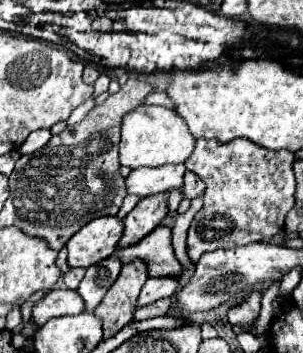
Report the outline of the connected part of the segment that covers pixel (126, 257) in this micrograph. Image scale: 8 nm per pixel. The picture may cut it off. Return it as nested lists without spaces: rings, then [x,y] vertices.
[[[159,225],[141,241],[117,249],[115,255],[121,259],[121,263],[131,263],[135,259],[141,259],[149,269],[149,277],[179,275],[183,271],[171,245],[171,229],[165,225]]]

